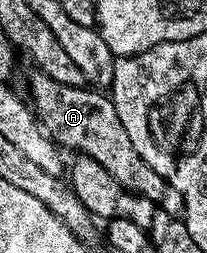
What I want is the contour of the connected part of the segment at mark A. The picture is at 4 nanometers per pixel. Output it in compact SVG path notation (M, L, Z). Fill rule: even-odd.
M33 72L28 85L32 88L30 105L36 114L45 133L57 146L68 149L76 149L83 156L94 159L118 183L123 189L132 193L140 193L146 199L154 202L157 209L166 211L172 217L183 218L184 203L183 197L134 151L134 143L130 143L130 135L126 135L126 127L122 127L122 119L118 119L118 111L114 107L111 96L102 94L100 91L93 91L88 87L75 89L69 85L58 83L50 79L45 73ZM96 92L96 93L91 93Z

